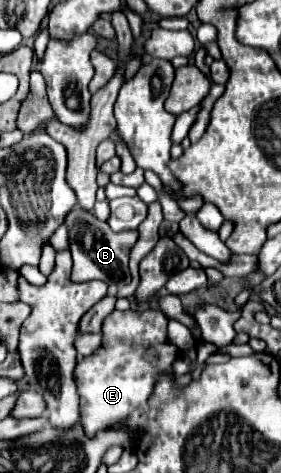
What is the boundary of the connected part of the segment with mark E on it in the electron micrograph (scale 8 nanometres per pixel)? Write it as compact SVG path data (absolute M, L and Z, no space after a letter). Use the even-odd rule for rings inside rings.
M162 310L110 312L102 322L102 346L92 356L78 360L74 368L84 434L94 438L100 430L110 430L126 420L130 410L152 396L160 374L174 376L172 364L176 358L178 348L168 342L168 316Z

